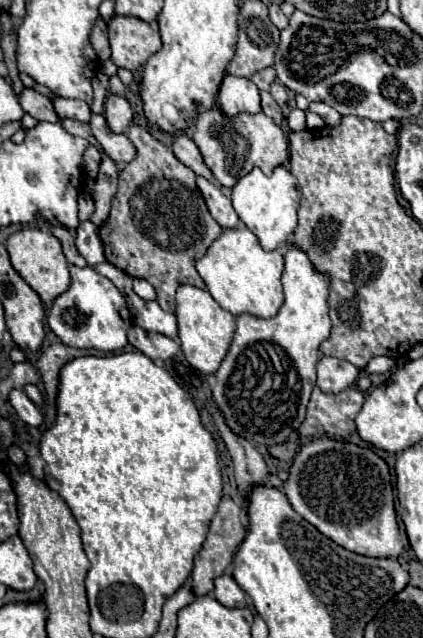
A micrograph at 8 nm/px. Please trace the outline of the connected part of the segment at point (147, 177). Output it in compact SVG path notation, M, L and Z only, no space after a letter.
M130 124L128 138L136 146L138 156L122 168L110 218L100 226L104 256L128 276L148 280L156 290L160 308L174 312L174 294L180 284L204 288L204 280L196 272L194 262L196 256L204 254L222 234L222 228L210 216L196 188L196 174L188 170L170 148L136 124Z

